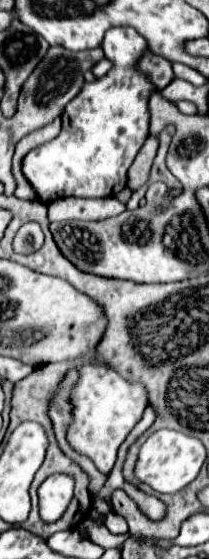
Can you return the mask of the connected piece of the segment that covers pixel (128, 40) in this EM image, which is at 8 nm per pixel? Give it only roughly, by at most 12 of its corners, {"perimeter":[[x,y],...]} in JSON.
{"perimeter":[[111,28],[113,68],[65,106],[23,174],[49,204],[105,198],[149,136],[147,40]]}

